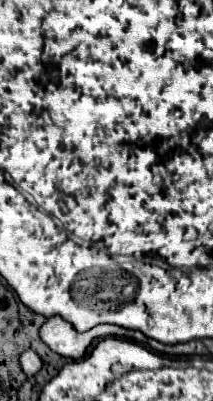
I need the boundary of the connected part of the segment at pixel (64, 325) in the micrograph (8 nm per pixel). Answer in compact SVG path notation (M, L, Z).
M56 315L56 317L50 317L40 329L40 339L58 355L70 357L70 359L80 359L84 355L84 351L88 349L88 345L94 339L102 339L102 337L130 339L130 341L140 343L140 345L144 345L144 347L148 347L160 355L170 355L170 357L192 355L192 341L176 343L176 345L162 345L162 343L146 337L140 331L124 329L118 325L98 325L86 333L76 333L76 329L68 321L64 321L62 317Z

